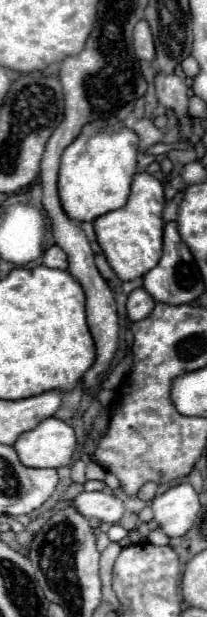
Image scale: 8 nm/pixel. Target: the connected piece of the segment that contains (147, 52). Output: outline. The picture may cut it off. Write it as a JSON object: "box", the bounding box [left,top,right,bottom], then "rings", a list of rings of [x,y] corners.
{"box":[134,21,154,61],"rings":[[[138,21],[138,25],[134,27],[134,49],[138,59],[154,61],[154,41],[146,21]]]}

